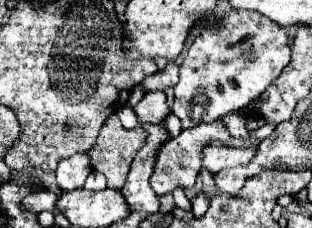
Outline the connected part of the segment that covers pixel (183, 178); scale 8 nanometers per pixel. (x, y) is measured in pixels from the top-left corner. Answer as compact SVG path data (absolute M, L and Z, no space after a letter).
M216 118L212 122L206 122L202 126L192 126L188 130L182 130L180 136L168 140L160 152L158 152L158 158L156 158L156 168L154 168L154 174L150 178L150 184L152 184L152 190L156 192L156 196L164 196L168 192L172 192L174 188L190 188L194 186L196 182L196 176L200 174L200 168L202 168L202 150L218 140L226 140L230 134L228 134L228 128L226 124L222 122L222 118Z

